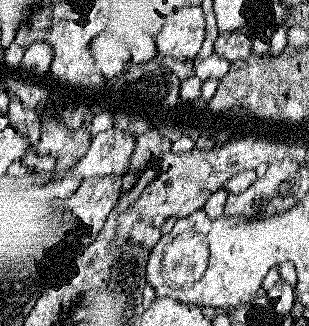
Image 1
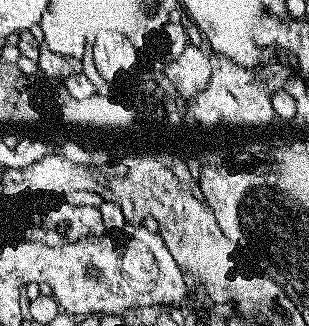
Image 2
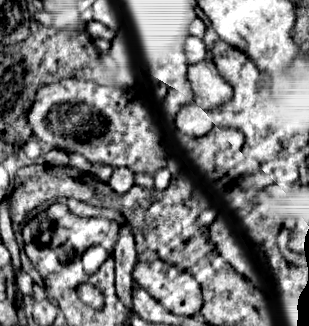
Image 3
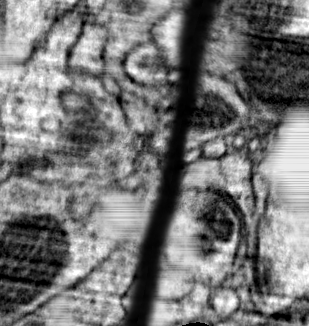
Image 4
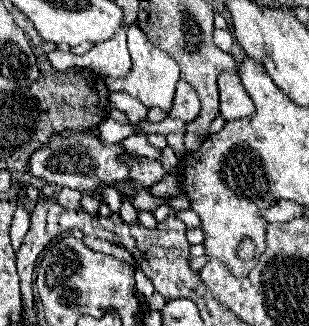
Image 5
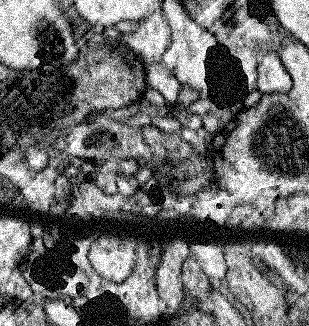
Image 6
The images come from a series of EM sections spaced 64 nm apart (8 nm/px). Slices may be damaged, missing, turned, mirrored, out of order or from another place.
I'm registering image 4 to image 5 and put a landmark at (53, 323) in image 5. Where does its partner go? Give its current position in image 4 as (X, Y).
(224, 272)

